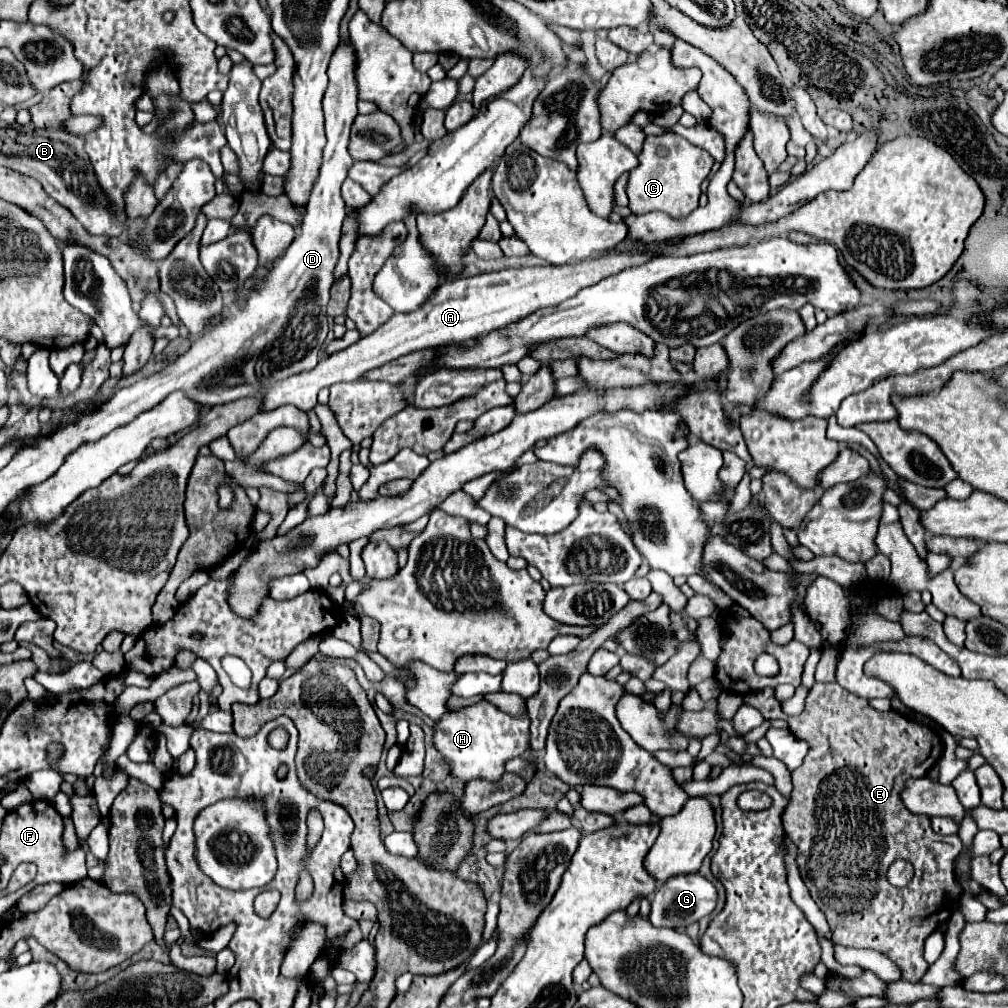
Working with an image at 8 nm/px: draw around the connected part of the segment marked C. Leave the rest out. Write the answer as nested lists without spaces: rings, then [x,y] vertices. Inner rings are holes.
[[[664,133],[664,135],[650,135],[644,141],[642,153],[638,155],[640,165],[630,173],[630,183],[628,183],[628,209],[634,215],[644,215],[650,211],[664,211],[674,219],[682,219],[690,215],[698,207],[698,195],[700,195],[700,185],[708,175],[714,165],[714,159],[706,155],[706,151],[694,147],[688,139],[682,139],[680,135],[674,133]],[[658,147],[666,149],[666,155],[658,155]]]

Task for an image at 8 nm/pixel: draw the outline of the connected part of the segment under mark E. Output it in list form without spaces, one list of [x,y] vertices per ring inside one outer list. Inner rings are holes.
[[[814,683],[812,685],[812,691],[808,693],[808,699],[806,699],[806,707],[800,715],[796,717],[790,717],[782,711],[782,703],[776,699],[774,695],[774,687],[766,687],[762,691],[756,691],[756,693],[750,693],[744,697],[744,703],[748,705],[754,705],[756,709],[762,711],[762,715],[770,715],[770,719],[784,719],[788,721],[788,727],[790,731],[794,733],[794,737],[806,741],[810,745],[806,757],[804,757],[804,763],[792,771],[792,783],[794,783],[794,791],[792,791],[792,801],[788,803],[788,807],[784,809],[784,815],[782,815],[782,823],[784,823],[784,831],[790,835],[790,839],[798,845],[798,867],[800,867],[800,875],[802,875],[802,881],[806,883],[812,899],[816,901],[816,905],[824,911],[826,915],[826,921],[830,923],[830,931],[832,931],[832,939],[836,945],[850,945],[850,947],[868,947],[868,949],[874,949],[874,951],[880,951],[884,953],[886,957],[890,957],[900,969],[902,969],[902,975],[906,981],[912,981],[912,983],[918,983],[920,977],[926,973],[928,969],[928,963],[924,961],[922,957],[922,945],[924,945],[924,939],[942,923],[950,917],[948,911],[942,911],[946,899],[952,895],[952,911],[958,907],[958,899],[960,899],[960,885],[956,883],[954,879],[954,857],[960,853],[962,849],[962,841],[958,835],[938,835],[932,831],[932,825],[930,825],[930,815],[916,815],[916,813],[910,813],[902,801],[902,791],[906,789],[906,781],[908,779],[918,779],[918,777],[924,777],[928,773],[930,767],[934,767],[938,763],[938,759],[942,757],[942,741],[940,741],[940,735],[926,727],[926,725],[916,725],[914,721],[910,721],[908,717],[904,717],[902,713],[894,713],[894,711],[878,711],[874,709],[866,699],[860,699],[852,693],[848,693],[846,689],[842,689],[838,683]],[[896,859],[906,859],[914,865],[916,873],[914,873],[914,879],[910,881],[910,885],[902,887],[902,889],[896,889],[892,887],[888,881],[886,881],[886,869],[890,867],[892,861]]]

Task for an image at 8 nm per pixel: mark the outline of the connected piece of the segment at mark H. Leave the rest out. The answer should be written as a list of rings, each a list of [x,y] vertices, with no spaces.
[[[482,701],[478,705],[466,707],[466,711],[460,713],[446,713],[442,721],[434,725],[434,745],[444,763],[450,767],[452,775],[460,777],[462,781],[468,783],[476,777],[496,781],[504,773],[504,763],[512,757],[520,757],[528,749],[528,727],[528,715],[510,717],[490,701]]]

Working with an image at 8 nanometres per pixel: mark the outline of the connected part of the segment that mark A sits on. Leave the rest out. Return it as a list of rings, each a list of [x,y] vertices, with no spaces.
[[[618,249],[618,251],[610,251],[604,257],[586,259],[582,263],[572,263],[572,265],[502,269],[496,273],[444,281],[428,295],[428,299],[418,311],[394,315],[388,323],[384,323],[374,333],[362,337],[358,343],[322,359],[312,371],[298,373],[290,379],[274,383],[268,389],[262,389],[260,391],[264,399],[262,411],[276,409],[286,403],[292,403],[302,411],[312,411],[316,405],[316,395],[322,387],[332,387],[338,381],[356,381],[362,373],[382,367],[402,355],[410,355],[410,351],[430,349],[448,343],[462,343],[478,335],[484,335],[488,331],[494,331],[498,327],[506,327],[538,309],[556,307],[558,303],[574,297],[580,289],[590,287],[608,275],[616,275],[626,267],[642,265],[646,261],[648,257],[638,251],[628,253],[624,249]]]

